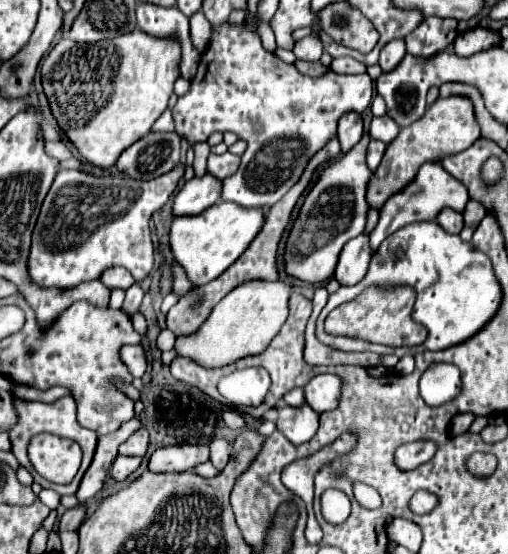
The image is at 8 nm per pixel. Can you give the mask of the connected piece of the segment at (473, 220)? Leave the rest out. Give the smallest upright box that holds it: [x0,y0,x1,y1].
[462,199,486,241]

